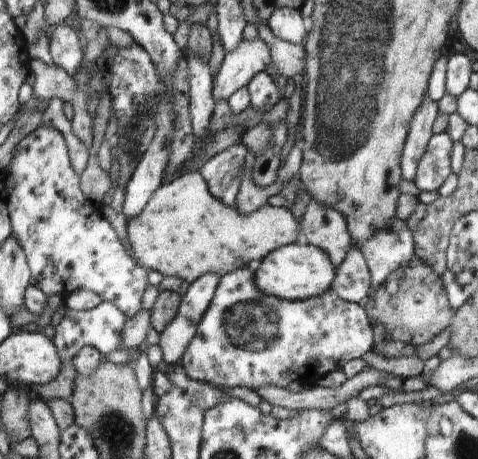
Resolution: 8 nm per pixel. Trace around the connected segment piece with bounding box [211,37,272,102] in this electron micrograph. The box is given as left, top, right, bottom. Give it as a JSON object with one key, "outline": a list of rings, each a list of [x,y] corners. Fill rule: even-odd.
{"outline":[[[260,38],[247,41],[242,40],[234,50],[226,52],[218,74],[213,78],[212,96],[215,102],[217,100],[226,100],[238,90],[247,86],[247,84],[260,71],[266,70],[266,66],[271,64],[271,52],[269,46]]]}

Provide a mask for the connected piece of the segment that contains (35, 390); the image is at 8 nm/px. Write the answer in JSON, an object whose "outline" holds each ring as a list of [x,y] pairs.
{"outline":[[[73,361],[61,363],[61,369],[56,378],[48,384],[29,386],[30,392],[43,401],[57,398],[70,402],[72,398],[73,382],[77,375],[77,370]]]}

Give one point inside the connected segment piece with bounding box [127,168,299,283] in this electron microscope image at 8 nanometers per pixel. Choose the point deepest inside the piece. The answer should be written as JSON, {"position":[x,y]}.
{"position":[183,231]}

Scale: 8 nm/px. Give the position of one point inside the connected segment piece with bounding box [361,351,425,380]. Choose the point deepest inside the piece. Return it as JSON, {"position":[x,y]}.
{"position":[411,366]}

